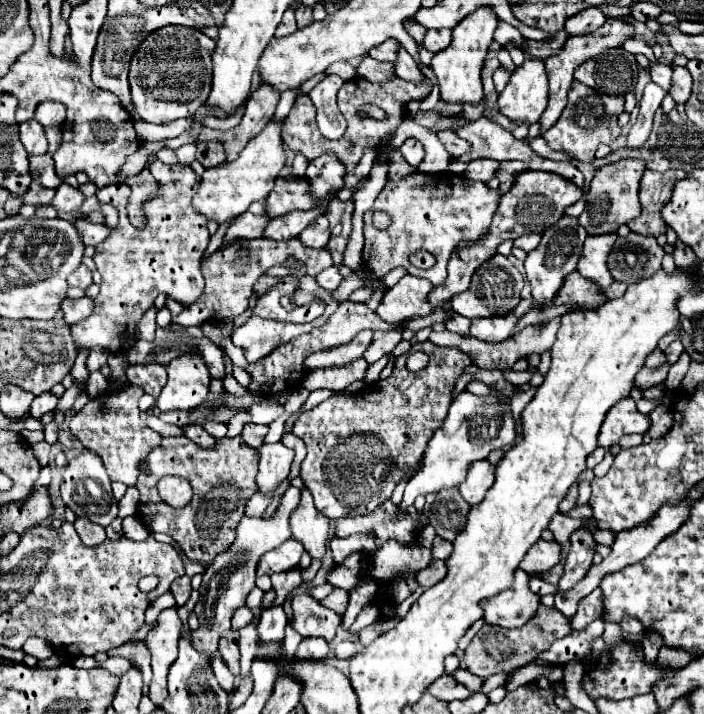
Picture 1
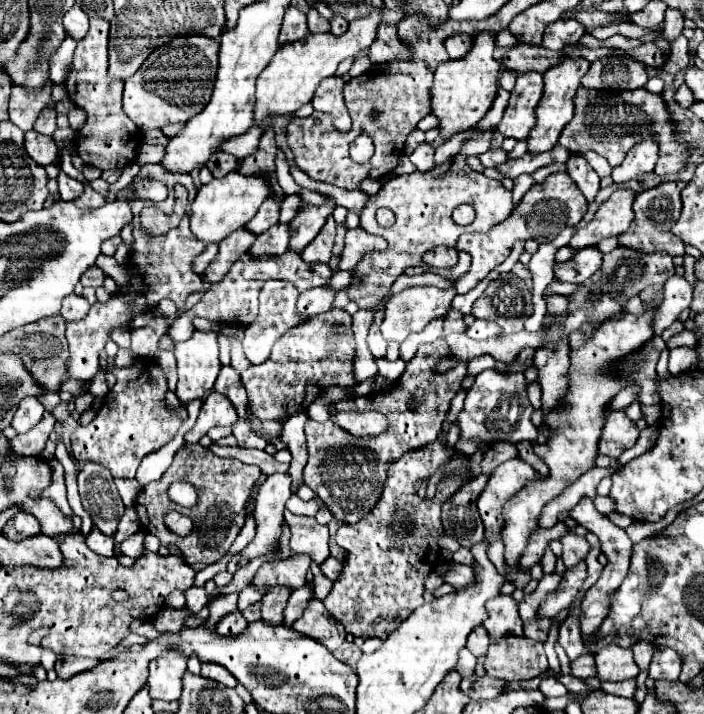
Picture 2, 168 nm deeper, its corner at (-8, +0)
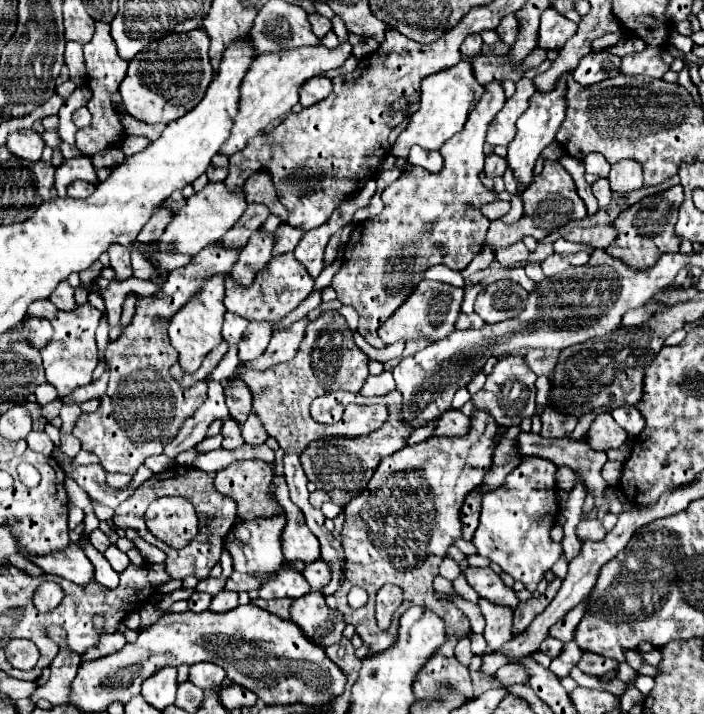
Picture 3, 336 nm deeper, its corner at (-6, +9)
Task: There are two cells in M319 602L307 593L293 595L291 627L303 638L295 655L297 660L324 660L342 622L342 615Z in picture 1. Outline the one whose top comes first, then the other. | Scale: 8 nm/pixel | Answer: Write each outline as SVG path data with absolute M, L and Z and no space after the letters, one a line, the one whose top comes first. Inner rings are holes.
M307 593L293 595L291 627L302 638L322 637L333 644L337 628L342 622L342 615L324 607L319 602Z
M304 637L299 643L297 660L324 660L332 648L331 643L322 637Z

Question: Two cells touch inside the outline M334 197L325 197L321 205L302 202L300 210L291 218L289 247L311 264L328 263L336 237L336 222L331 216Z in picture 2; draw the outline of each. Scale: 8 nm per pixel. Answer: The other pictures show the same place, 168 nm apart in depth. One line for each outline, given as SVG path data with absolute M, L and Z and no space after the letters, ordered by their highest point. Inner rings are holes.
M325 197L321 205L311 205L311 203L302 202L300 210L291 218L290 226L291 239L289 247L295 252L301 252L307 244L315 240L323 225L327 222L335 209L336 202L334 197Z
M333 216L327 217L327 222L319 231L318 236L315 236L315 240L307 244L306 248L300 252L300 257L303 257L304 261L311 264L328 263L336 237L336 222L333 218Z

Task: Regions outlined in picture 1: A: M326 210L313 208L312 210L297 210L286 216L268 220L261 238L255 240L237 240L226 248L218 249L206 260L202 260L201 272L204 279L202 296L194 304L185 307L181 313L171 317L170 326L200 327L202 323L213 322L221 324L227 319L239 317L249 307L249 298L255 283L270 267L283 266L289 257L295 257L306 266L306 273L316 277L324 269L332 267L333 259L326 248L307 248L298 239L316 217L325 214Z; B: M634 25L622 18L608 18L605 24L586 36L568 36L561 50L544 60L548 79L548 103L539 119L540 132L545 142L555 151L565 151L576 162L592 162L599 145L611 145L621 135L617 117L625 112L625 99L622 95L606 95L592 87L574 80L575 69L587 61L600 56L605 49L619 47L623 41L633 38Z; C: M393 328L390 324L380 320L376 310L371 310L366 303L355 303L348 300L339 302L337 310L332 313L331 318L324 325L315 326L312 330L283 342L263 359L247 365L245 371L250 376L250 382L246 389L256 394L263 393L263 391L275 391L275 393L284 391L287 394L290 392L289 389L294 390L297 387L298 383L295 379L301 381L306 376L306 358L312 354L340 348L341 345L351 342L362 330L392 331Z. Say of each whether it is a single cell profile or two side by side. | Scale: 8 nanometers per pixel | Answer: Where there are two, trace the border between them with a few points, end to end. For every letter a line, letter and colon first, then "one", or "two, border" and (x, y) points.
A: two, border (297, 237), (294, 236), (284, 240), (261, 238)
B: two, border (573, 79), (567, 92), (566, 104), (560, 115), (541, 135)
C: one

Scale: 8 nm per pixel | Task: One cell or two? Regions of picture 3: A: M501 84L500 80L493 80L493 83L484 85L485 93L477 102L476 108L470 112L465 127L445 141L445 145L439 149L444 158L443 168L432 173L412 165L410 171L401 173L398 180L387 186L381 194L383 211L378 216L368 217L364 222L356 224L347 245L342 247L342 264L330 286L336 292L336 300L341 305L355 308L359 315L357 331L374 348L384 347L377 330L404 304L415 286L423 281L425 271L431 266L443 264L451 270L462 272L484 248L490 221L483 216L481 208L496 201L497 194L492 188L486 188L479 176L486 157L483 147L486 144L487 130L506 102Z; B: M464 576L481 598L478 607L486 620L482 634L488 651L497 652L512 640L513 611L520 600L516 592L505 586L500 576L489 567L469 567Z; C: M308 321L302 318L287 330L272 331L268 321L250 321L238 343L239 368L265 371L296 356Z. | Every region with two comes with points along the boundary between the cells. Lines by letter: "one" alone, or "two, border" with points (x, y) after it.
A: one
B: two, border (481, 598), (483, 597), (500, 605), (507, 605), (513, 610)
C: two, border (273, 331), (266, 347), (259, 355), (247, 362), (240, 363)

